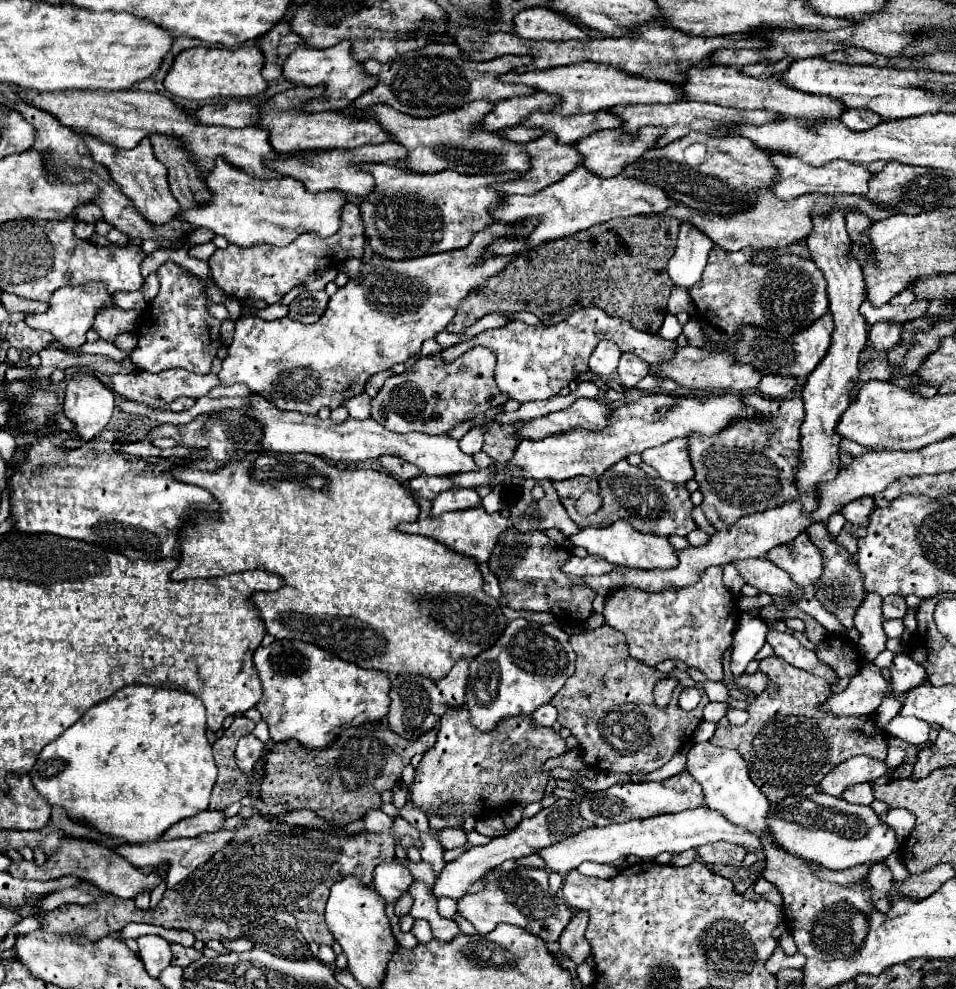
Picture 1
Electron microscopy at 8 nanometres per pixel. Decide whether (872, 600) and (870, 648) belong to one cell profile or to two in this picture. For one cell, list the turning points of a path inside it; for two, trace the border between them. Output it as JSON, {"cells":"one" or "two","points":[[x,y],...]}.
{"cells":"one","points":[[873,637]]}

